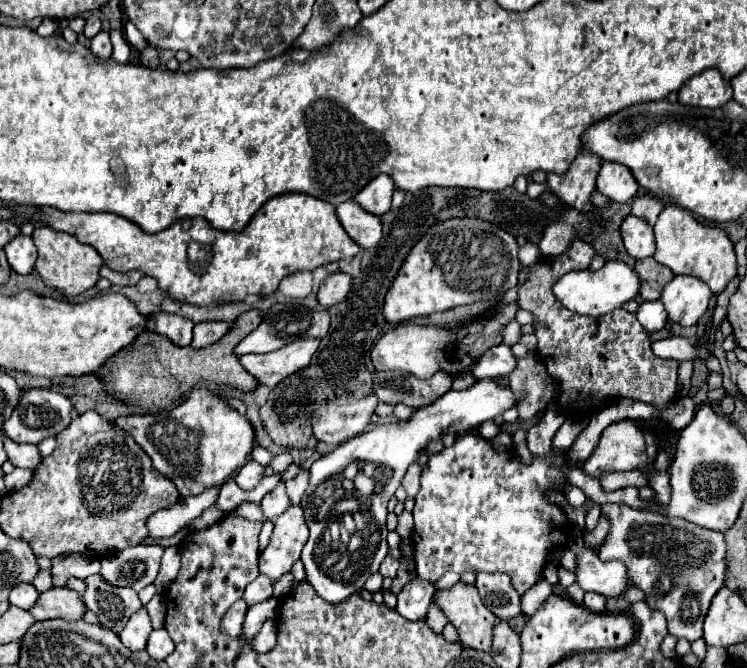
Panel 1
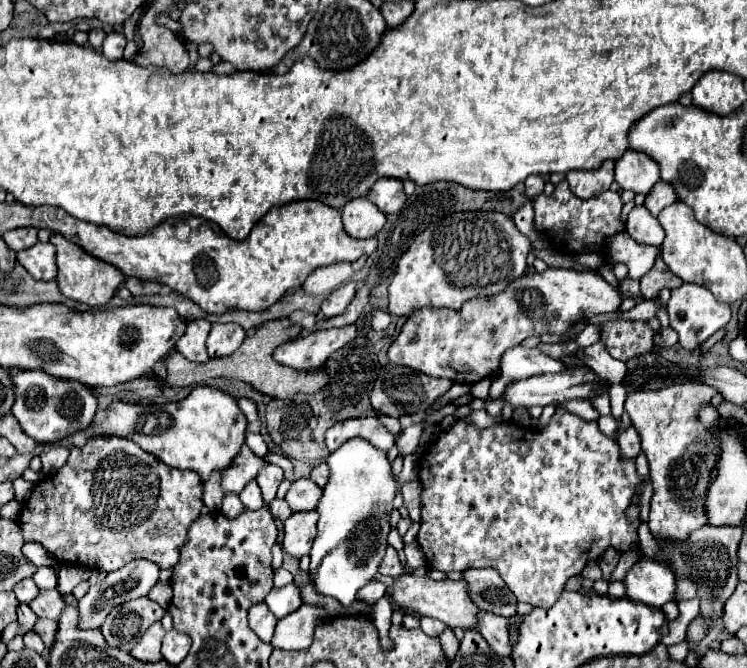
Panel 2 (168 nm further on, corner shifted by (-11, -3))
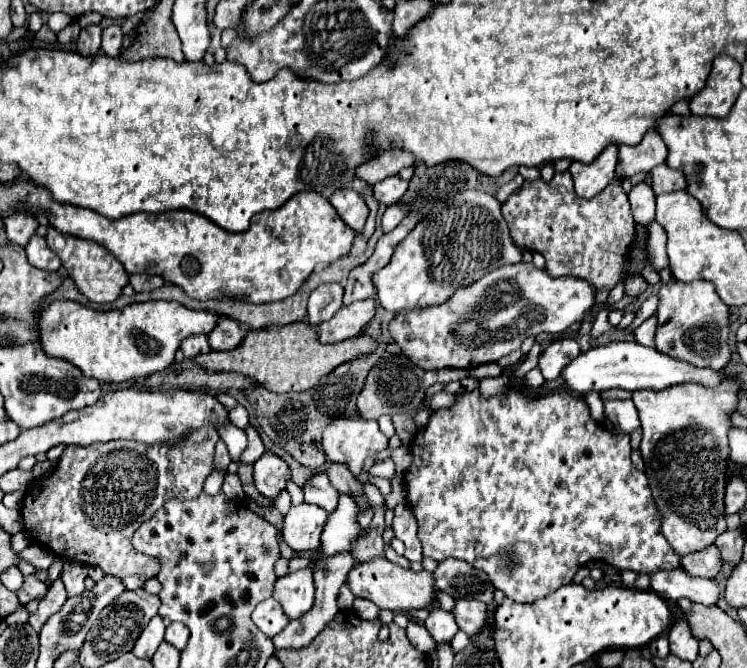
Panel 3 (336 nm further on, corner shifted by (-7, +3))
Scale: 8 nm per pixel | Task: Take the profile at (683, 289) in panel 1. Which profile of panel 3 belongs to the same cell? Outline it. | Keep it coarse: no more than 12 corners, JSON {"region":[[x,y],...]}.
{"region":[[709,281],[659,289],[655,349],[723,369],[729,307]]}

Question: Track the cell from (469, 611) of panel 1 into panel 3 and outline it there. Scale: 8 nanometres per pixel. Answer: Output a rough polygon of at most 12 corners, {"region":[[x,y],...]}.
{"region":[[385,557],[349,571],[353,595],[393,613],[437,603],[431,571]]}

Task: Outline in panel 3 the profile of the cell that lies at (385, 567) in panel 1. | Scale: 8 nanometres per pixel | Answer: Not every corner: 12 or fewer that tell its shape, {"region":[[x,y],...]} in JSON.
{"region":[[379,511],[353,549],[357,563],[383,557],[385,521]]}

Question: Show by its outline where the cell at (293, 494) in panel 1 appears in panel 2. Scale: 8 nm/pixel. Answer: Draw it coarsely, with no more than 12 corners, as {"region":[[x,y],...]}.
{"region":[[325,461],[311,471],[313,479],[319,487],[327,485],[329,467]]}

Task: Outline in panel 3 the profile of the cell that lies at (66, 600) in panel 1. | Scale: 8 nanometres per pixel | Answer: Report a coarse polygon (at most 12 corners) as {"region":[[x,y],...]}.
{"region":[[35,575],[25,577],[19,601],[27,605],[33,599],[43,599],[47,585]]}

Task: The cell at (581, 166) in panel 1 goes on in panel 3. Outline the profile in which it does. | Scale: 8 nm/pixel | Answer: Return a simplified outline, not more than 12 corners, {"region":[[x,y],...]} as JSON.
{"region":[[617,145],[593,163],[571,163],[579,197],[595,197],[615,177]]}

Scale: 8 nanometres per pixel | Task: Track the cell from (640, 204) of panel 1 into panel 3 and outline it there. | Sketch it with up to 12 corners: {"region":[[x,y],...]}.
{"region":[[665,163],[651,171],[655,195],[685,189],[683,173]]}

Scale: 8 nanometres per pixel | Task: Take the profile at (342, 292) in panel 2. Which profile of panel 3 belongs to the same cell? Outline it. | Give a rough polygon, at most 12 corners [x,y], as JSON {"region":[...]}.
{"region":[[339,283],[319,285],[307,305],[311,325],[331,319],[343,301]]}

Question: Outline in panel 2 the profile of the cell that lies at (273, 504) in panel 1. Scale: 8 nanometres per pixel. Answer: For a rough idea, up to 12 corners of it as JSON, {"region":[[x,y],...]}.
{"region":[[297,479],[287,503],[293,511],[313,511],[323,489]]}

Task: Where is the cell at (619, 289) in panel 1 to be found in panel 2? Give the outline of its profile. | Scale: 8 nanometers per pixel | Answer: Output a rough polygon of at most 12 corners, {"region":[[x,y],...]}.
{"region":[[595,271],[413,311],[391,363],[477,383],[503,353],[617,311]]}

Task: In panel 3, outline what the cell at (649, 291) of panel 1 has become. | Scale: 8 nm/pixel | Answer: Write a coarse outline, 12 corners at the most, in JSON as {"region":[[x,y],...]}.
{"region":[[629,275],[625,279],[625,293],[639,297],[647,289],[643,275]]}

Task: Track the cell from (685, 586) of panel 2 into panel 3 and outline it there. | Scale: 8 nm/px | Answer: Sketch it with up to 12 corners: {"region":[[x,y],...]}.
{"region":[[715,545],[681,557],[681,567],[695,577],[713,579],[721,559]]}

